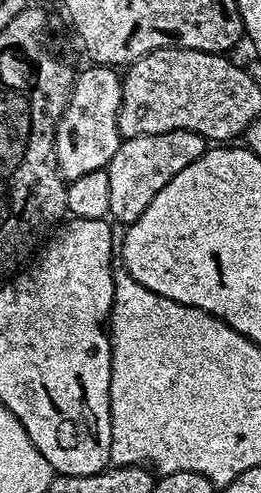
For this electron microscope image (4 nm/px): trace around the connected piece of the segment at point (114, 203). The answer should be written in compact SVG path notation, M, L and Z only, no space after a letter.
M169 131L155 135L141 135L131 139L123 139L116 149L110 166L105 168L112 193L108 200L109 218L115 224L129 225L137 221L140 213L148 209L152 197L180 173L180 169L188 169L192 161L196 161L208 150L208 141L200 133L191 131Z

